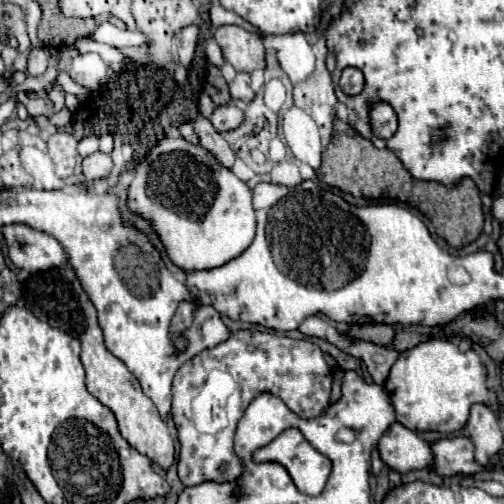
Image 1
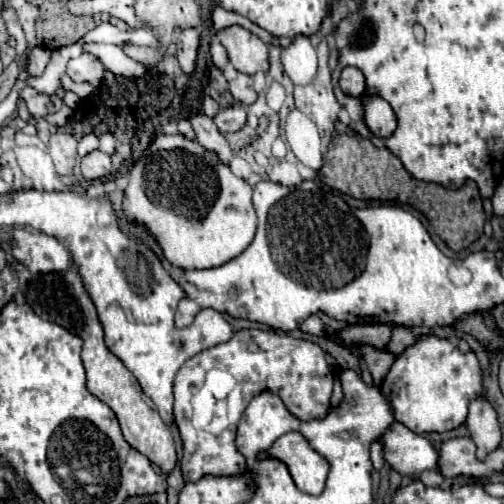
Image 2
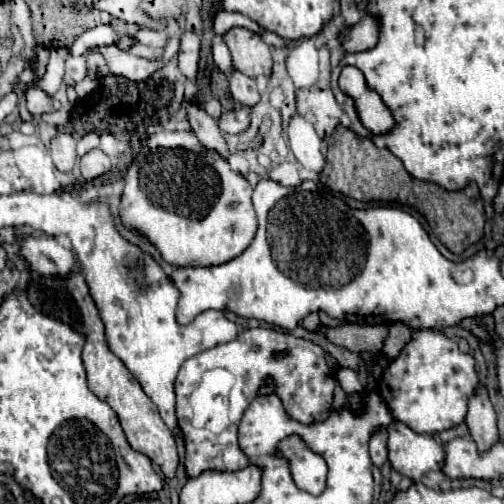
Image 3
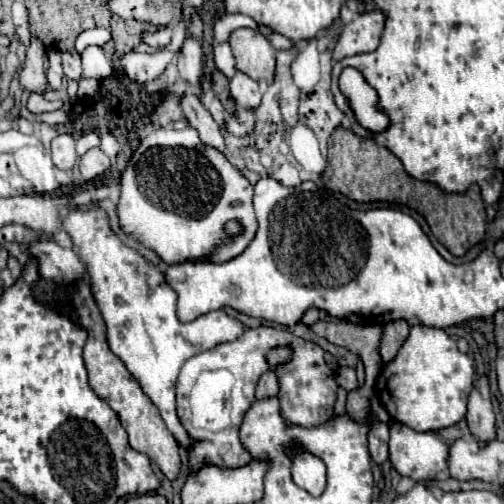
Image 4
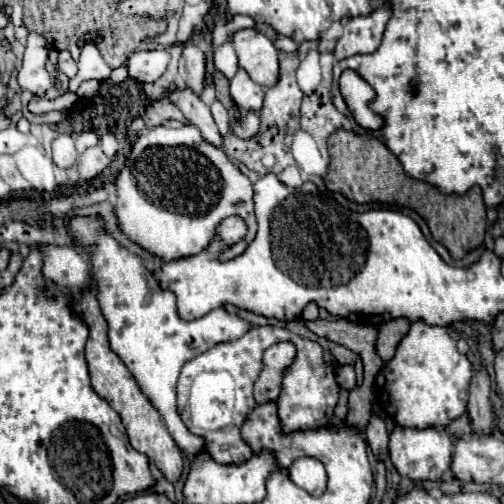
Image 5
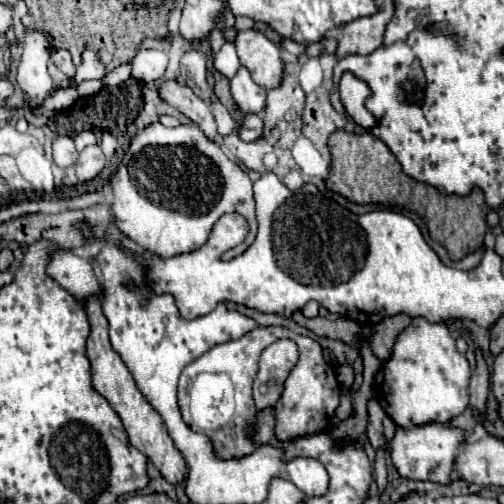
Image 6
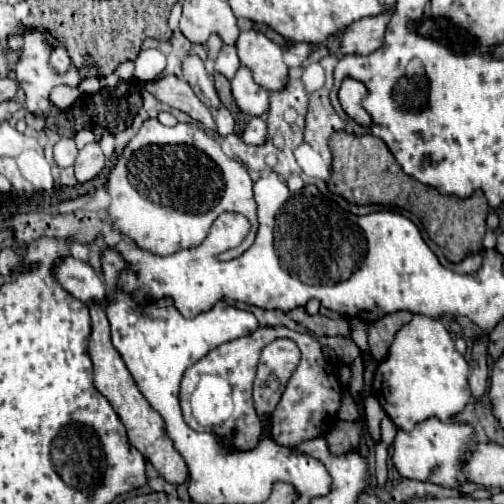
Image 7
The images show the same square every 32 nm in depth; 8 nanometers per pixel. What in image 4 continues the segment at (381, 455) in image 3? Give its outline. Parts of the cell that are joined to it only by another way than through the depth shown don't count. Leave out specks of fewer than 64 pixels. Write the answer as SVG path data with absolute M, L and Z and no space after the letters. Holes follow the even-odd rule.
M370 422L368 430L370 454L376 464L382 464L388 458L388 424L386 422Z

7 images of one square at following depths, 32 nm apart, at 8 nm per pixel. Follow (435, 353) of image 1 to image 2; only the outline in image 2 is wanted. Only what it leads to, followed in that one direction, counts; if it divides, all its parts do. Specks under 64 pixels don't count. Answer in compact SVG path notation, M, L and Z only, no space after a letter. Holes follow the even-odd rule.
M420 334L392 364L380 384L394 410L394 418L412 432L448 432L466 422L472 396L484 392L482 372L474 352L462 354L454 342L434 334Z

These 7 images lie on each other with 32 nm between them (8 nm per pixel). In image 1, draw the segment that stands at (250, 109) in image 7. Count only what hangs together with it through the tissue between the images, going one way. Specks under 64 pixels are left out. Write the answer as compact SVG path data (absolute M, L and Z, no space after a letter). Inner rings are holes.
M238 72L236 78L228 86L230 86L230 94L234 100L242 100L244 104L254 100L254 90L250 88L250 74Z

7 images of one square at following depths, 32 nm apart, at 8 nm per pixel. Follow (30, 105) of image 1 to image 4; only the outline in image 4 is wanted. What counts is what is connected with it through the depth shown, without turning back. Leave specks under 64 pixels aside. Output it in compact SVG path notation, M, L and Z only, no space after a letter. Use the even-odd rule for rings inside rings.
M30 94L30 97L27 101L27 108L30 112L34 114L42 114L44 112L50 112L50 110L58 110L58 108L62 108L64 106L64 102L62 100L56 100L56 102L48 102L48 100L44 100L44 96L42 94Z

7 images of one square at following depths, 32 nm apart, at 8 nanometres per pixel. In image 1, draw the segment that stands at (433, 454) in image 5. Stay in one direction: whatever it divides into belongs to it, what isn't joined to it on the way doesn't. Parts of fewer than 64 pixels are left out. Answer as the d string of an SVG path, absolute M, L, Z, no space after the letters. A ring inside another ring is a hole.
M394 422L378 442L382 460L396 472L406 474L412 470L432 468L434 452L430 442L408 430L400 422Z

